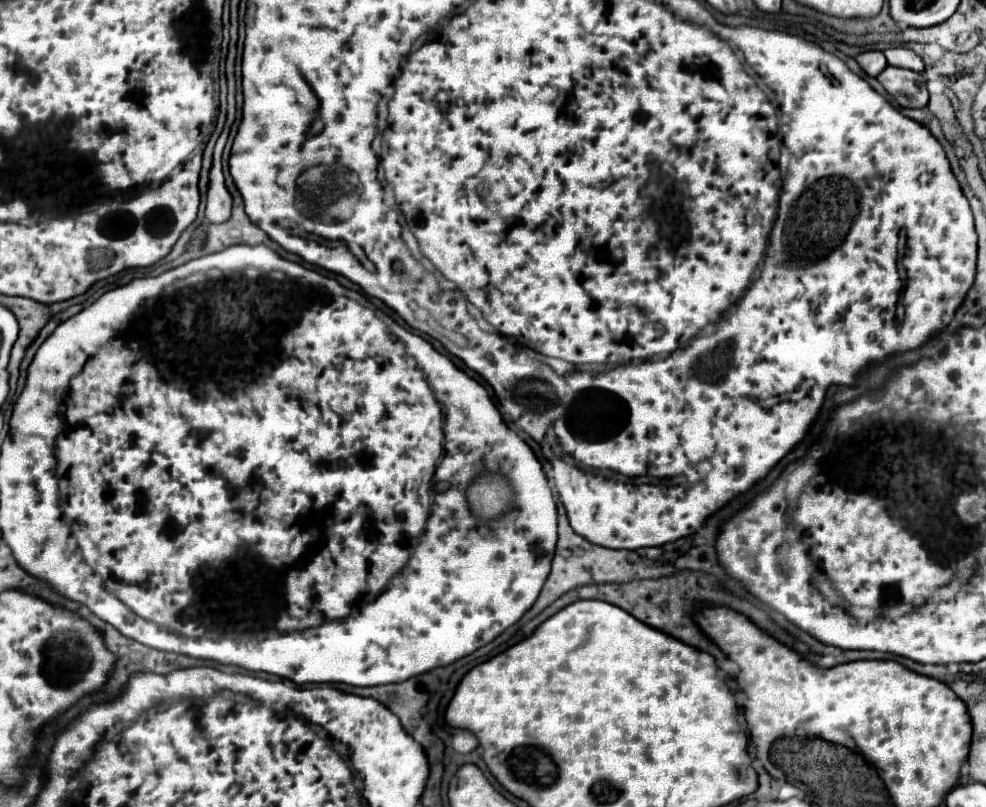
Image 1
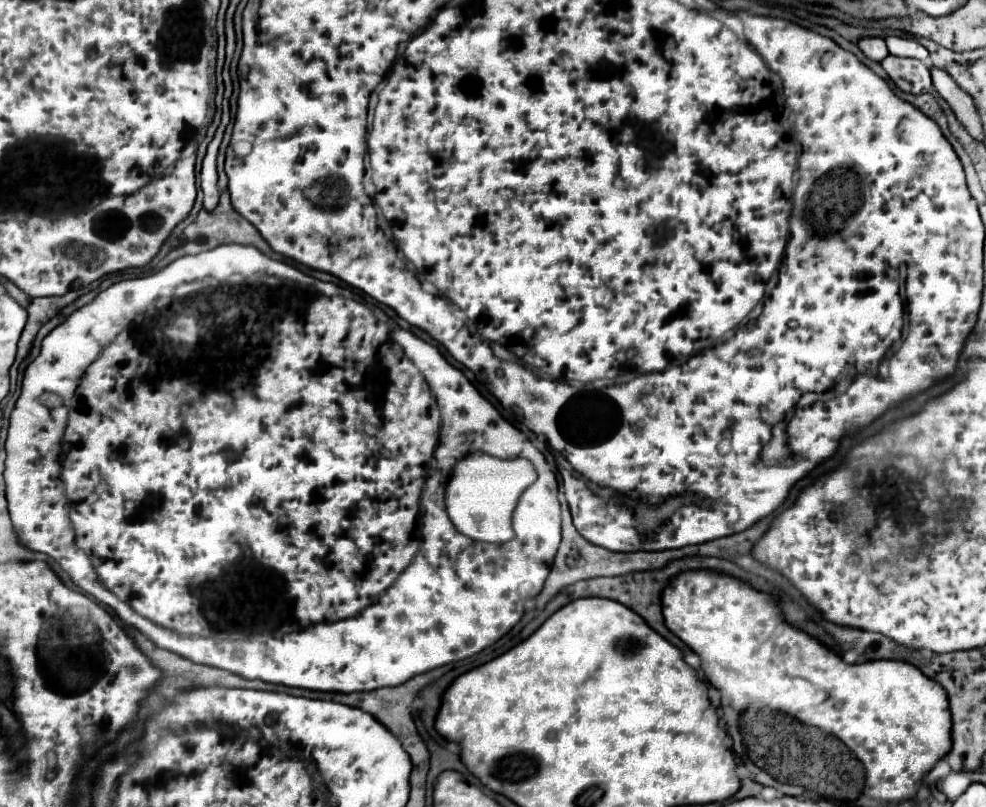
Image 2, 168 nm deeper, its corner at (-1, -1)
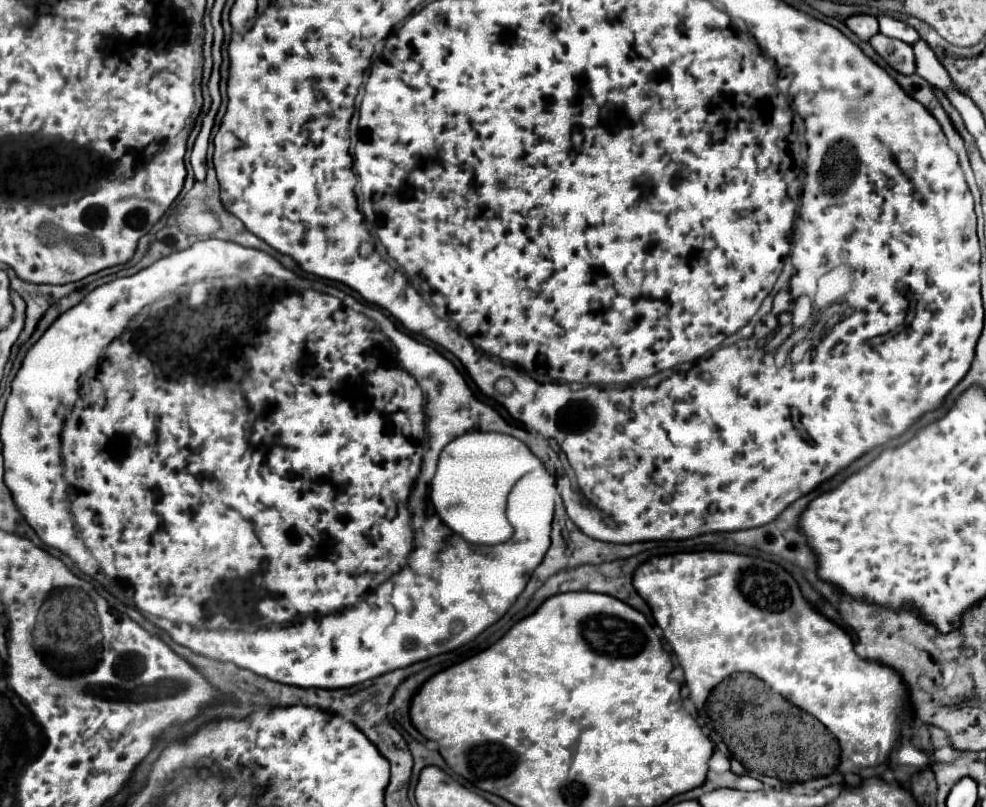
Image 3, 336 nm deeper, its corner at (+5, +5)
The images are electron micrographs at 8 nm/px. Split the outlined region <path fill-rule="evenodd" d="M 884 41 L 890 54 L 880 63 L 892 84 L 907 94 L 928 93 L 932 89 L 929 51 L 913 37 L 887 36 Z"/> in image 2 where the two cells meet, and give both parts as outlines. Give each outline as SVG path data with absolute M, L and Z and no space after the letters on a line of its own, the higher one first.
M887 36L884 39L887 50L891 55L899 58L918 59L921 62L928 63L930 53L923 45L918 43L913 37L901 38Z
M889 54L880 61L881 67L900 91L912 95L923 95L932 89L929 63L918 59L899 58Z

